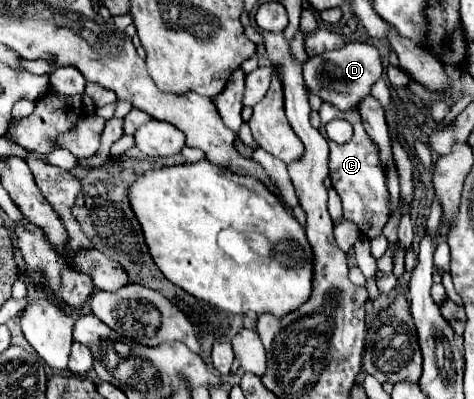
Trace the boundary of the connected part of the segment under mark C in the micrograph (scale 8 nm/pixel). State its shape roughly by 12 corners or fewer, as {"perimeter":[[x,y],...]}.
{"perimeter":[[320,107],[322,127],[346,119],[348,143],[330,141],[330,179],[344,217],[364,237],[382,233],[388,211],[378,149],[358,111]]}

